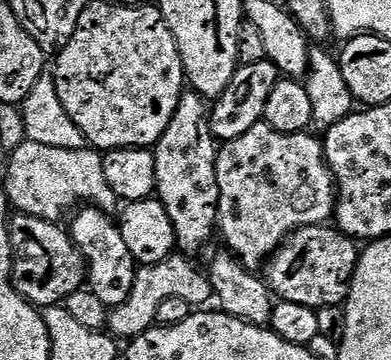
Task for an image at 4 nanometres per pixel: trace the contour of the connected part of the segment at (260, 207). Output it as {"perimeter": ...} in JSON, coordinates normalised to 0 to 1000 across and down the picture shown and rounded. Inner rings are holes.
{"perimeter":[[[665,342],[650,347],[627,375],[593,378],[581,406],[558,417],[550,442],[555,519],[560,522],[558,644],[570,647],[570,669],[583,694],[609,714],[611,728],[637,731],[632,714],[652,708],[652,728],[670,739],[693,706],[754,644],[783,625],[811,625],[811,608],[795,608],[785,547],[785,475],[754,453],[765,425],[765,386],[780,386],[780,369],[711,369],[696,347]]]}

